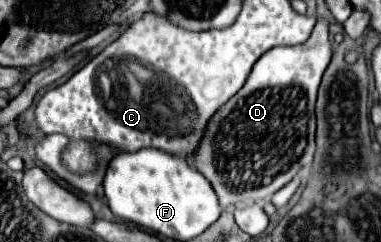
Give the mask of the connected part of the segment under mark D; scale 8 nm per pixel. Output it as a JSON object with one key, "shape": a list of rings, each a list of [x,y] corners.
{"shape":[[[320,18],[310,40],[304,42],[304,44],[298,44],[298,46],[276,46],[272,48],[270,52],[266,52],[252,68],[250,72],[250,80],[248,84],[242,86],[242,92],[238,92],[238,96],[232,96],[224,108],[220,108],[218,114],[214,114],[214,120],[210,120],[210,128],[206,128],[206,140],[202,140],[202,148],[198,152],[198,164],[202,164],[202,174],[210,180],[212,188],[216,190],[218,194],[218,200],[222,206],[228,206],[228,204],[242,204],[246,202],[246,198],[250,200],[268,200],[274,192],[278,192],[282,186],[286,186],[302,166],[306,164],[312,164],[314,160],[314,132],[316,132],[316,114],[314,114],[314,104],[316,104],[316,92],[318,92],[318,86],[320,86],[320,80],[322,80],[322,74],[324,70],[328,68],[330,64],[330,58],[332,58],[332,44],[328,40],[328,26],[330,26],[330,20],[328,18]]]}

